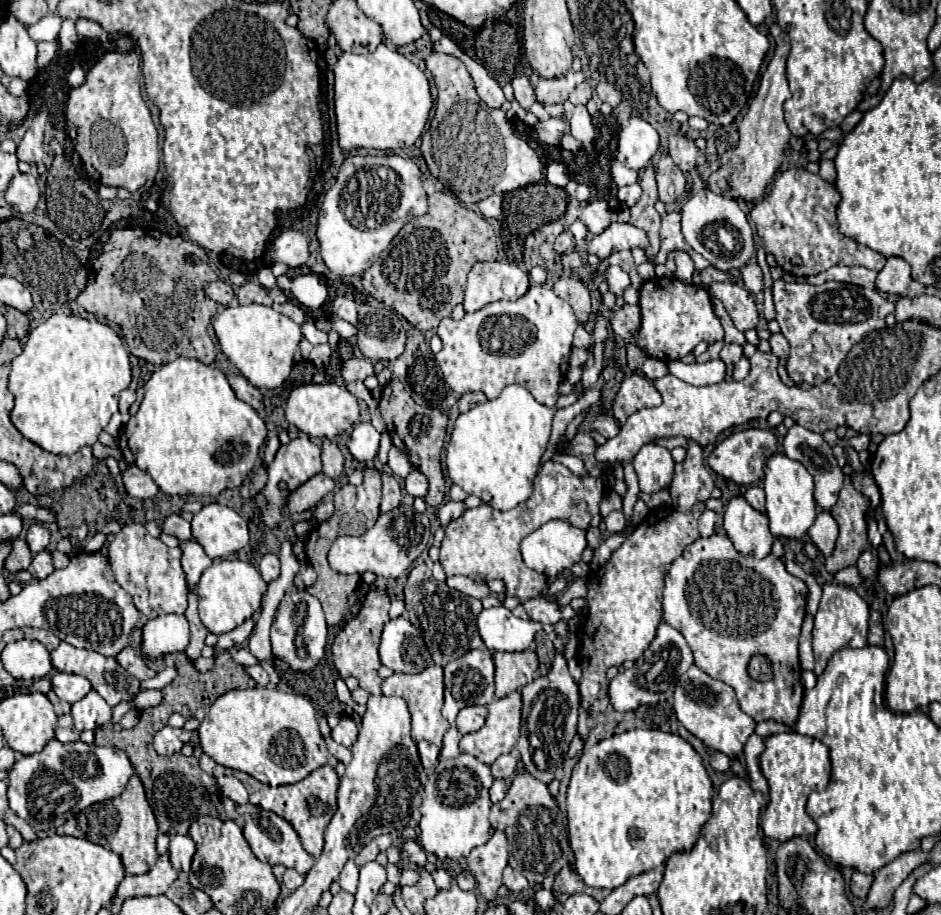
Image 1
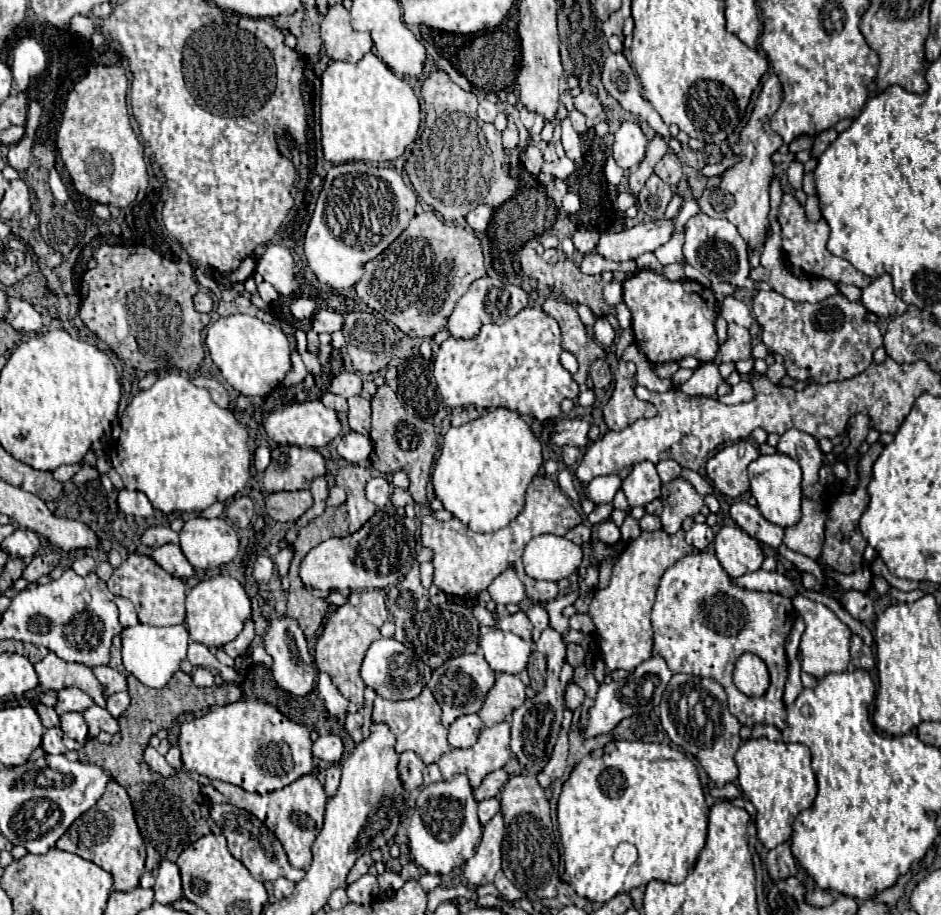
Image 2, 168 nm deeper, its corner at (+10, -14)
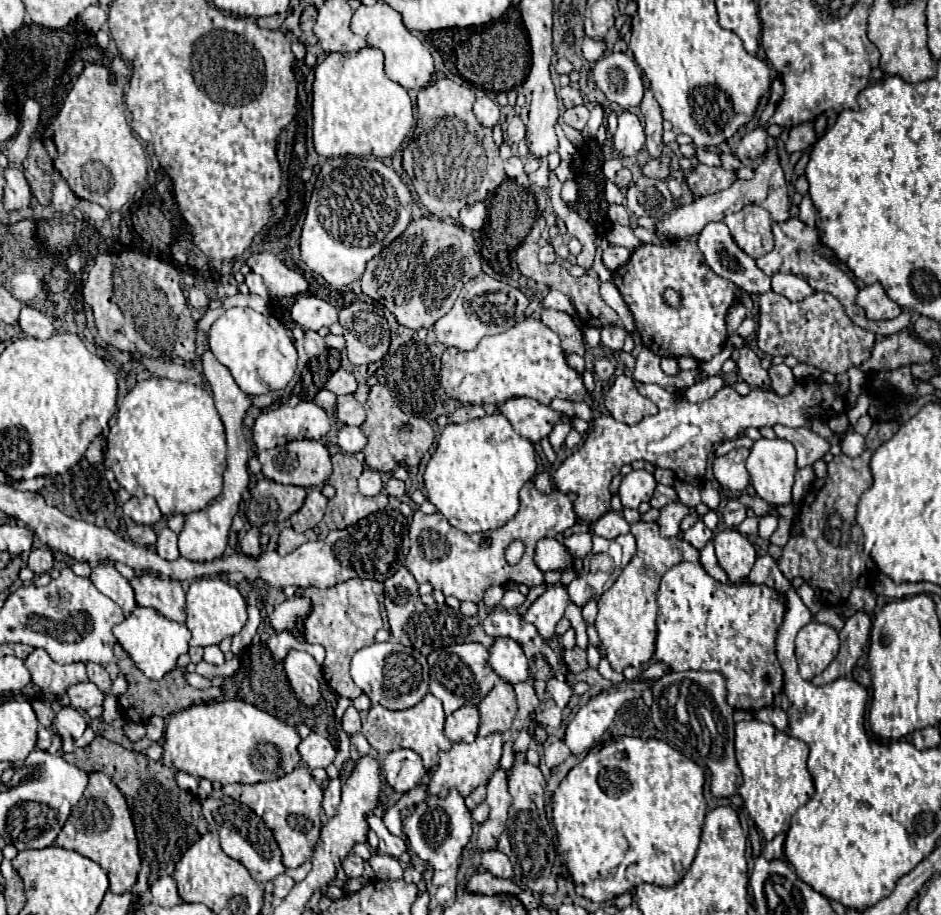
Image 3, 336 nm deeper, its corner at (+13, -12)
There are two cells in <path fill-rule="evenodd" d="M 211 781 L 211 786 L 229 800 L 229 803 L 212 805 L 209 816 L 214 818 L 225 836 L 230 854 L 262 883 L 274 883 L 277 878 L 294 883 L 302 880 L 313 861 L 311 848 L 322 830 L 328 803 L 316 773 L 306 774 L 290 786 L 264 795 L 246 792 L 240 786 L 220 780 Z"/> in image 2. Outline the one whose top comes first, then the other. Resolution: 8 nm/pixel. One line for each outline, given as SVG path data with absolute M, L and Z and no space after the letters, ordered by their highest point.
M316 773L306 774L298 778L297 782L292 782L290 786L285 786L280 790L275 790L268 794L255 794L246 792L234 784L211 780L211 786L228 797L229 804L246 810L256 816L265 826L274 833L282 844L288 861L293 868L307 870L313 861L311 852L316 836L322 830L325 818L325 807L328 799L324 786L316 778Z
M229 803L212 805L211 809L209 816L214 818L214 822L221 829L221 834L225 836L230 854L236 860L240 860L256 880L262 883L267 881L274 883L277 878L286 878L286 880L298 883L305 877L305 870L293 868L290 865L278 838L256 816Z

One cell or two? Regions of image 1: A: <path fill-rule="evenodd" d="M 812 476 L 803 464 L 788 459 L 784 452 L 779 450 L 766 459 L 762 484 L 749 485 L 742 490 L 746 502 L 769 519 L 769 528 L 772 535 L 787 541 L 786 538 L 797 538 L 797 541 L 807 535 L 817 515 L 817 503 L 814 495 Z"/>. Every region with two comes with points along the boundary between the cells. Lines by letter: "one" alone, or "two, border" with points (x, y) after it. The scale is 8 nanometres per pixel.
A: two, border (762, 484), (764, 499), (765, 513)

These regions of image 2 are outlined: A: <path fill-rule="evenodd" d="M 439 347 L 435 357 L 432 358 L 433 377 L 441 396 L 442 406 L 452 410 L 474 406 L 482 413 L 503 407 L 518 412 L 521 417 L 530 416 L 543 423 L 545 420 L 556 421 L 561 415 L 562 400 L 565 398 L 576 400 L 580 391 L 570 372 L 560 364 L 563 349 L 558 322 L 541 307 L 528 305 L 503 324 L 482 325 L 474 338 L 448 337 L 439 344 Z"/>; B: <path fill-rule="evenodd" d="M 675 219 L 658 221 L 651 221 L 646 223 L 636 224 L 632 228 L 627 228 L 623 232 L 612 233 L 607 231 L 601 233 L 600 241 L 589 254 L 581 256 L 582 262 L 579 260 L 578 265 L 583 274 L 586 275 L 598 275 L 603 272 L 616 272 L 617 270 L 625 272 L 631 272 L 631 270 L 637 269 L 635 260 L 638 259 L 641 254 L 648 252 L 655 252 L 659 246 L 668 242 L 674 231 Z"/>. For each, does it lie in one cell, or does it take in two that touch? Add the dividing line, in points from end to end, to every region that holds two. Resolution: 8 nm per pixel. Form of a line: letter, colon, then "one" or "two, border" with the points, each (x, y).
A: one
B: two, border (593, 251), (612, 261), (634, 261)

